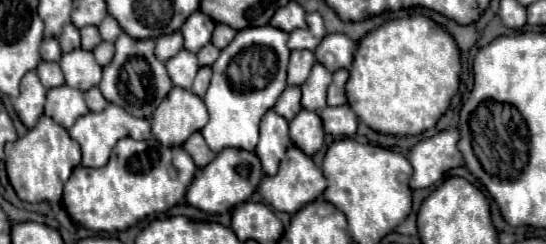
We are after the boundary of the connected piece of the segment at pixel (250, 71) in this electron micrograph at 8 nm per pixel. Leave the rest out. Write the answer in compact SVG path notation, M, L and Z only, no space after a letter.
M255 26L249 30L239 30L233 38L231 46L221 50L221 56L213 64L213 78L211 86L205 94L205 106L209 110L209 122L201 130L205 142L213 152L221 152L225 148L241 148L247 152L253 152L259 142L259 120L261 116L275 106L277 98L287 88L287 62L291 50L287 48L287 32L277 30L273 26Z

